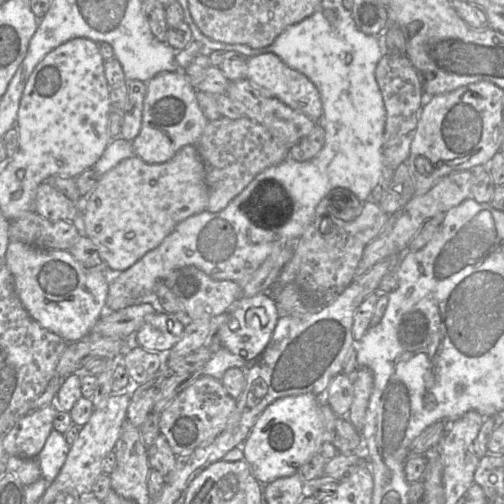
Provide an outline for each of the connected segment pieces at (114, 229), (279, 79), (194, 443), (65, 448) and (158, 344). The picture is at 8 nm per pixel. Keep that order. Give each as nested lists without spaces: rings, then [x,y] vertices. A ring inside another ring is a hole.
[[[185,145],[172,159],[164,163],[147,163],[133,155],[101,175],[94,189],[81,202],[82,234],[97,243],[109,271],[124,271],[147,252],[158,247],[179,222],[206,210],[207,205],[205,167],[196,145]]]
[[[263,53],[249,57],[246,78],[256,87],[279,99],[291,109],[316,122],[322,118],[322,102],[316,86],[304,74],[287,66],[274,53]]]
[[[205,375],[181,391],[161,412],[159,426],[160,433],[178,456],[187,455],[194,449],[210,443],[237,420],[236,399],[227,393],[220,380]]]
[[[53,429],[43,449],[37,456],[41,475],[48,484],[52,483],[59,474],[66,461],[70,447],[64,435]]]
[[[166,312],[147,316],[135,332],[135,340],[144,350],[166,355],[181,339],[185,326]]]

